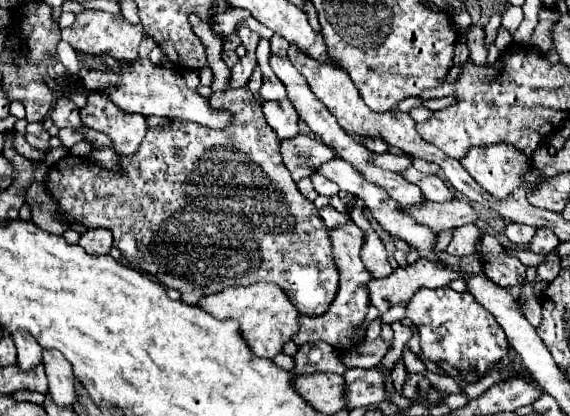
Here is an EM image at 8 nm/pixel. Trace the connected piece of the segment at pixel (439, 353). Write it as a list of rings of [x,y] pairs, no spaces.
[[[420,288],[406,308],[406,318],[410,318],[420,332],[422,360],[444,360],[460,372],[476,370],[478,376],[484,376],[490,366],[508,354],[504,330],[468,292],[454,292],[450,288]]]

